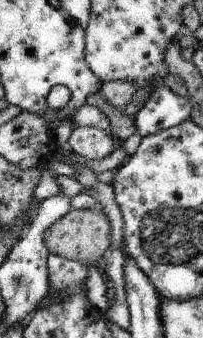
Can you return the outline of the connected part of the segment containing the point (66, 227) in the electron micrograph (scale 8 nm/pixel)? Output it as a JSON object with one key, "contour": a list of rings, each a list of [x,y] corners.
{"contour":[[[100,206],[93,210],[71,209],[44,230],[43,238],[50,254],[59,255],[78,263],[97,265],[97,260],[101,260],[101,256],[108,252],[111,230],[109,230],[109,220],[105,218]]]}

